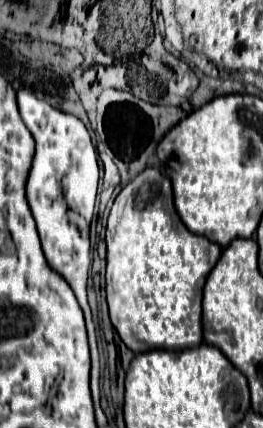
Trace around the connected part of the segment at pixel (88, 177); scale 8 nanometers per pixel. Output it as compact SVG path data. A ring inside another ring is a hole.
M27 89L17 90L16 99L21 119L35 139L35 157L33 157L25 191L27 191L31 213L37 223L41 247L47 257L47 263L67 279L67 283L73 287L77 295L77 301L81 303L85 311L91 363L99 365L96 327L89 303L87 303L87 277L91 269L89 231L83 231L77 223L69 221L69 211L73 211L84 217L91 225L99 185L97 151L91 143L91 135L87 127L75 115L69 115L51 107L49 103L37 99Z

